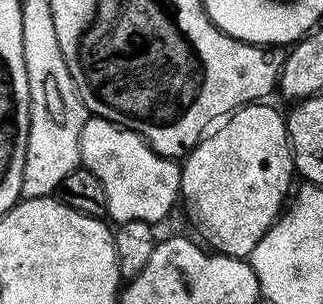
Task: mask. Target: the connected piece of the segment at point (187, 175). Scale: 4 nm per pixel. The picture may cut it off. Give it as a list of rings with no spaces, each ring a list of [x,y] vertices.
[[[260,101],[240,107],[226,122],[200,139],[181,163],[182,202],[187,202],[187,211],[199,230],[198,238],[212,252],[220,255],[232,255],[235,259],[251,256],[261,237],[265,237],[288,202],[287,190],[291,187],[291,175],[293,176],[293,156],[287,137],[287,121],[282,110],[279,112],[269,104],[270,102]]]

